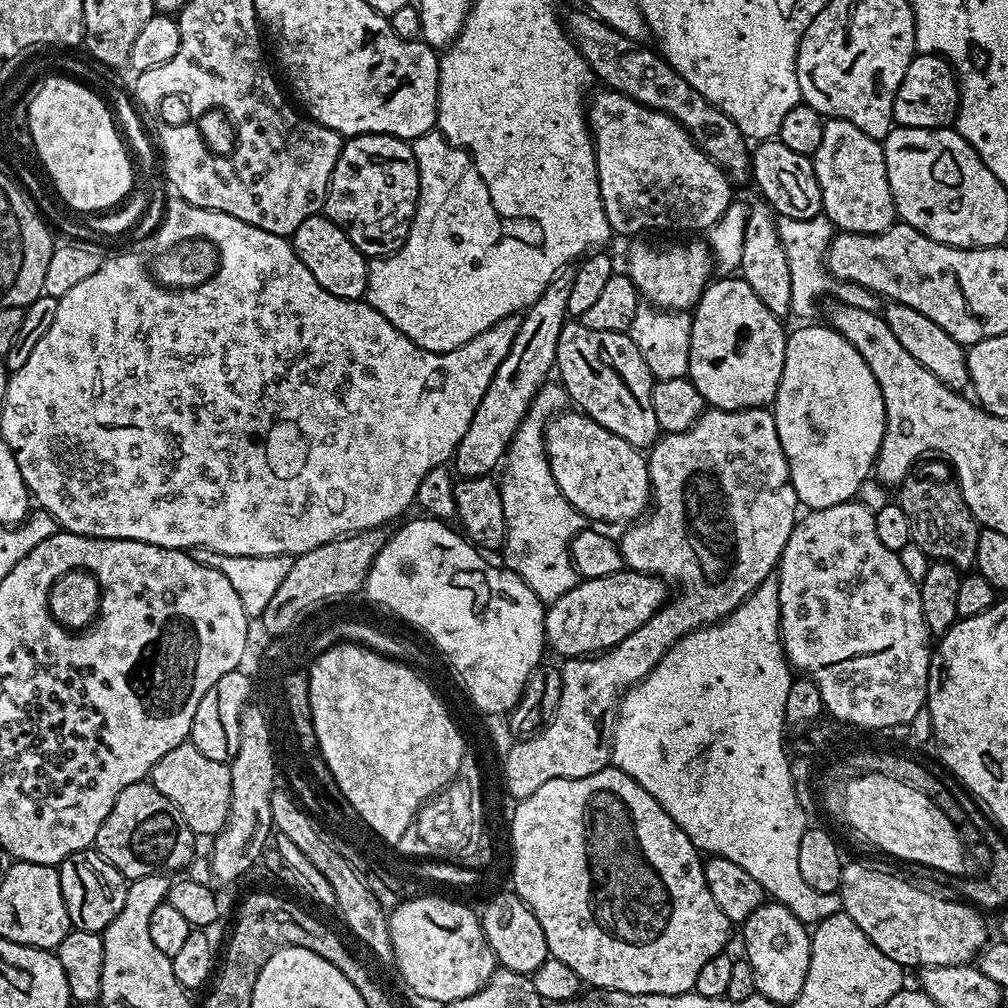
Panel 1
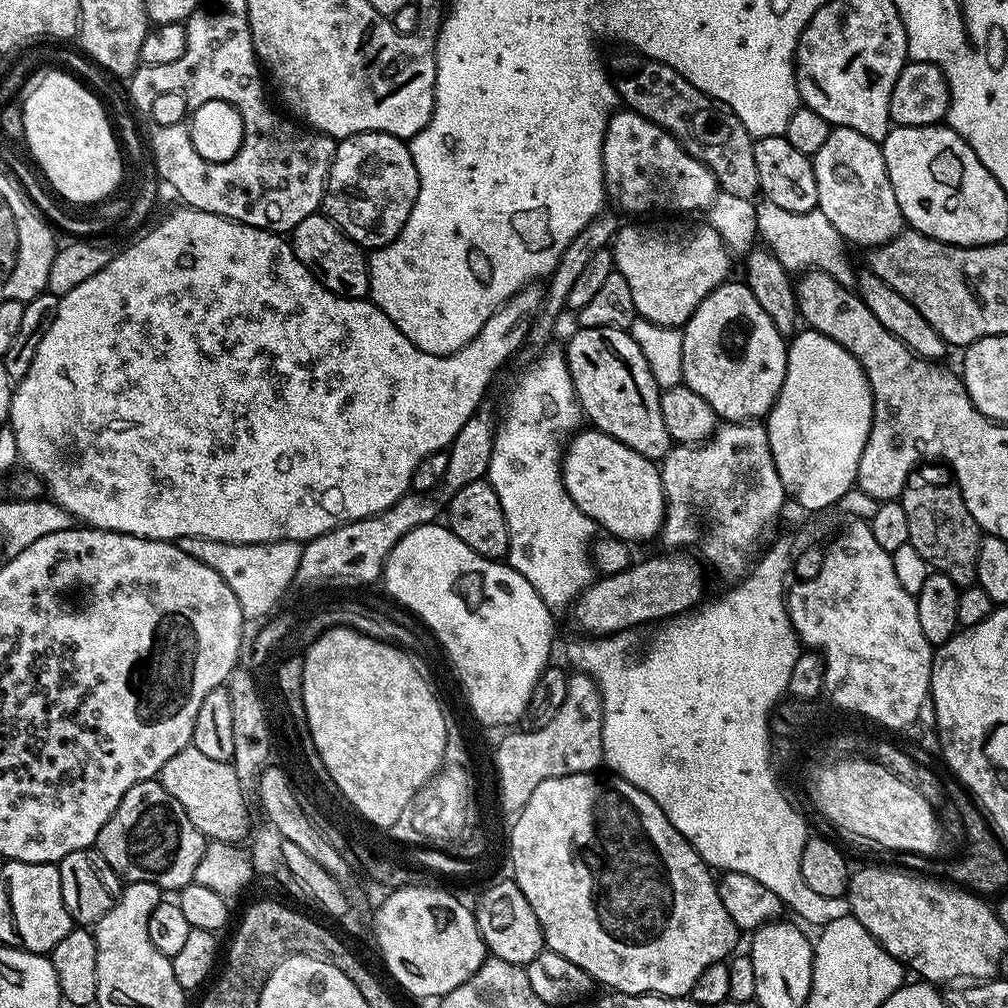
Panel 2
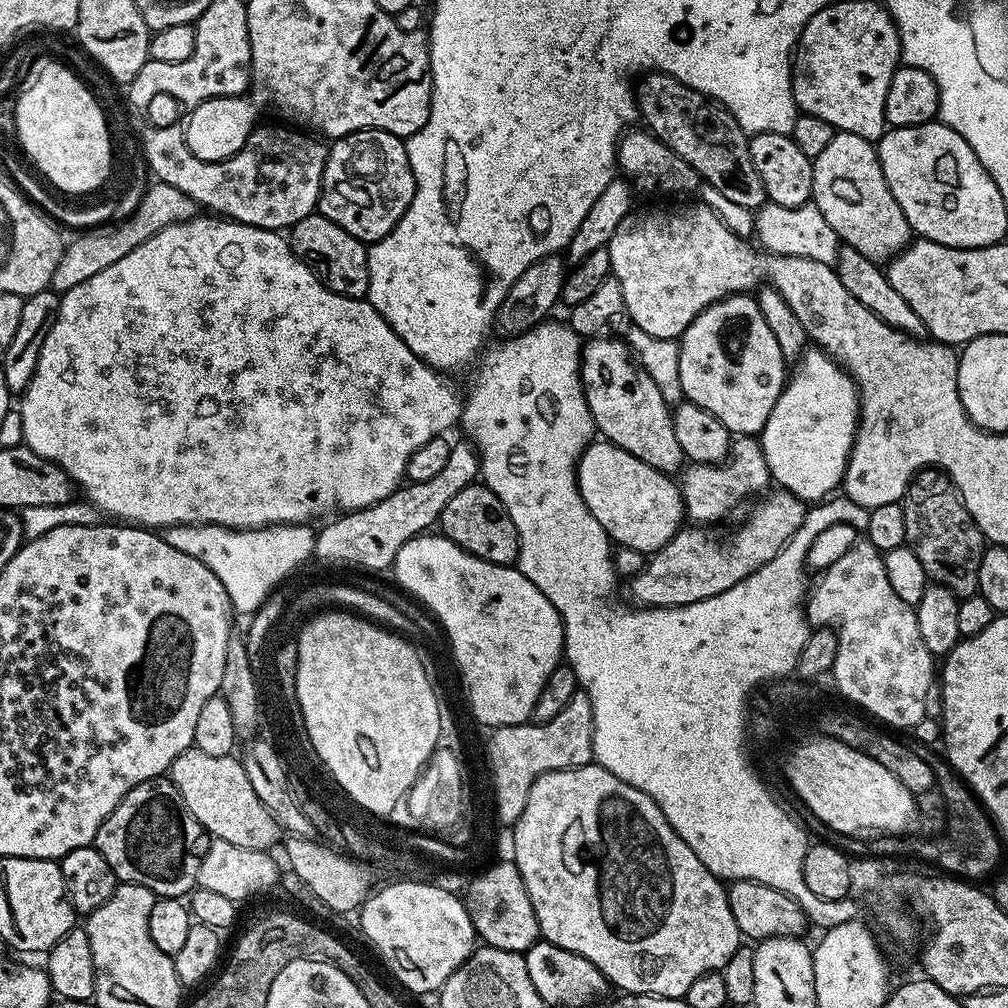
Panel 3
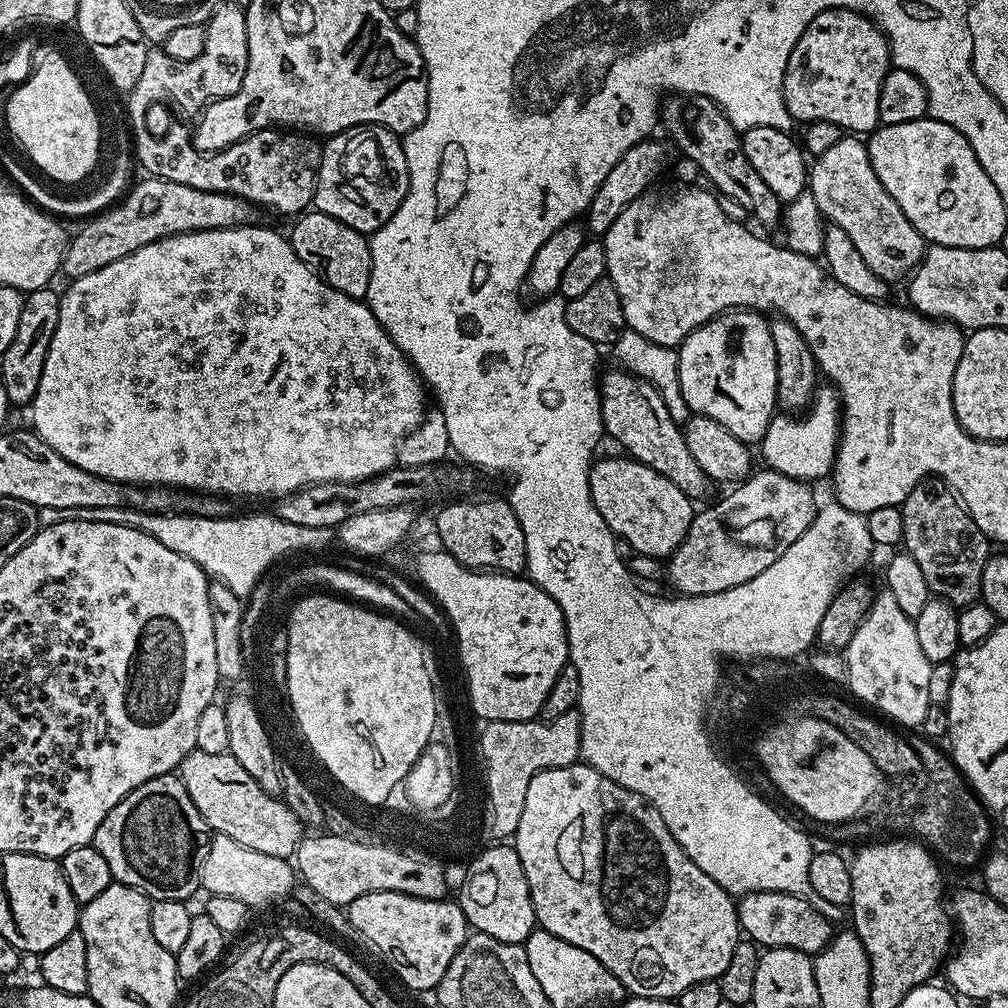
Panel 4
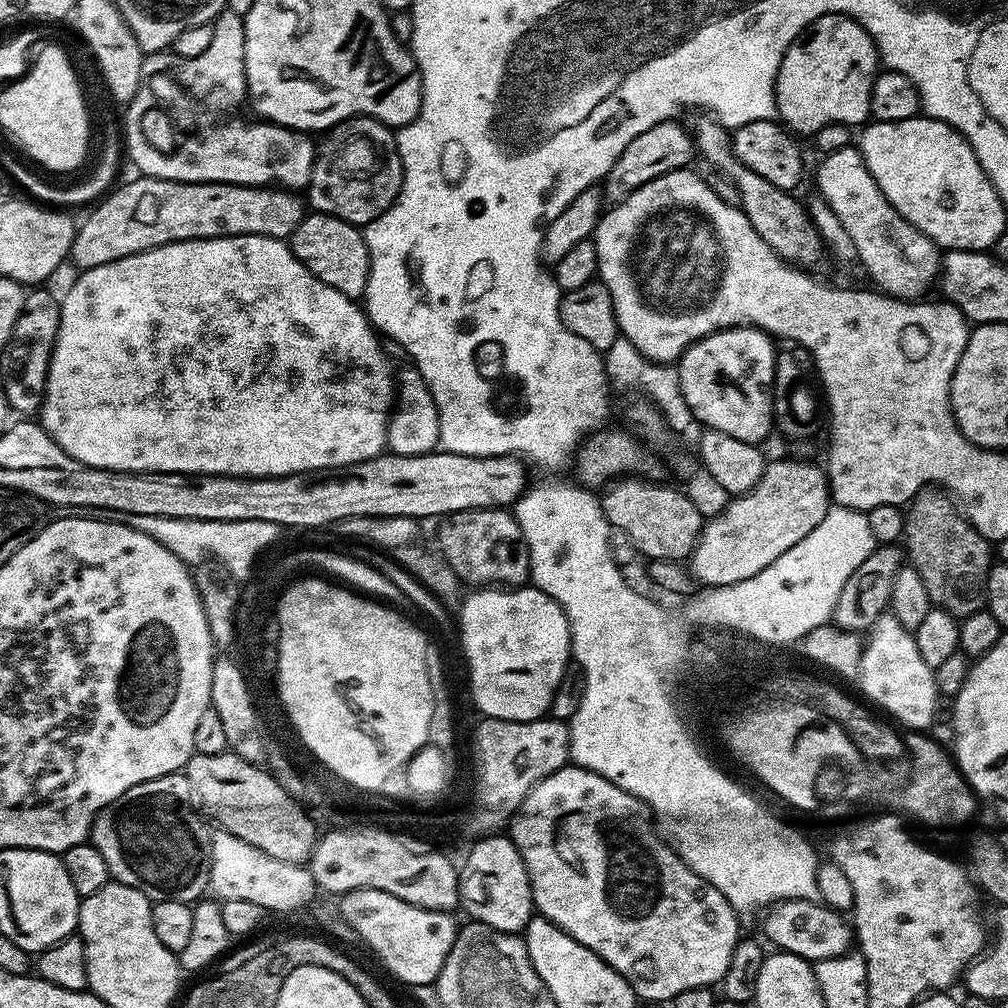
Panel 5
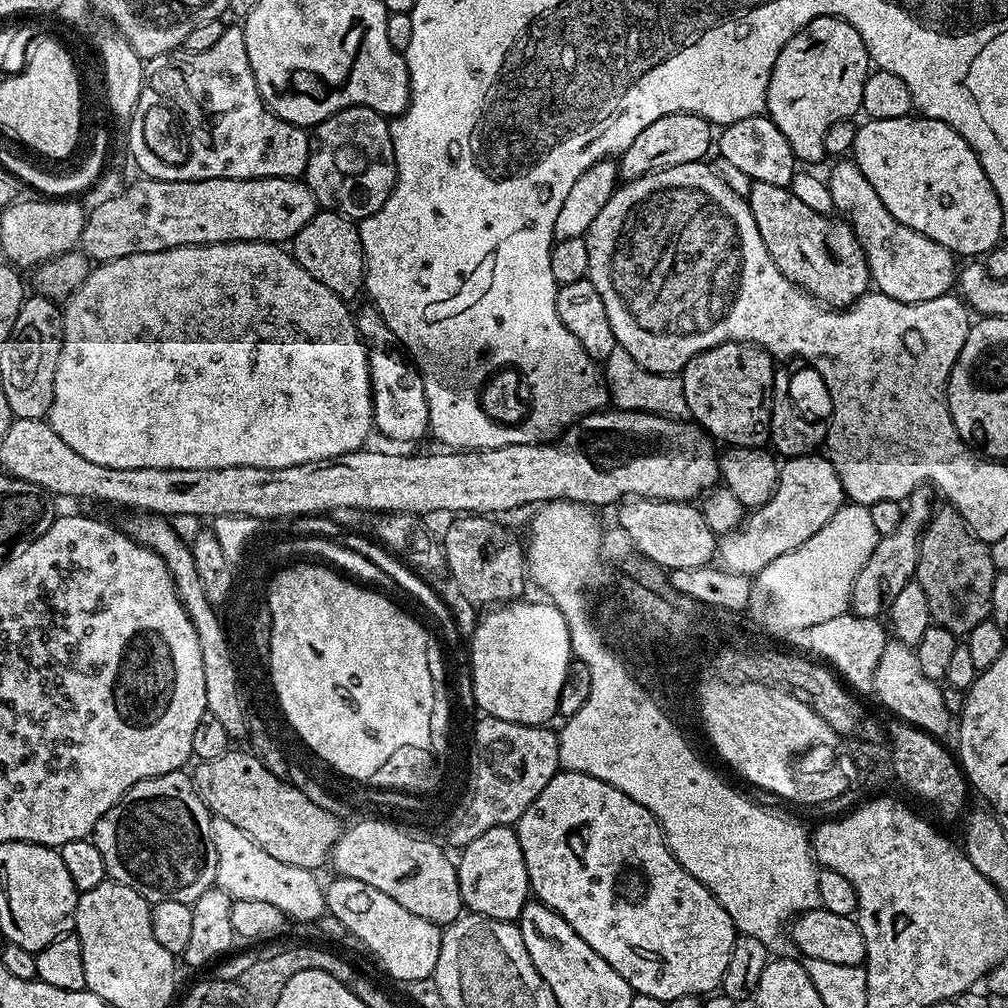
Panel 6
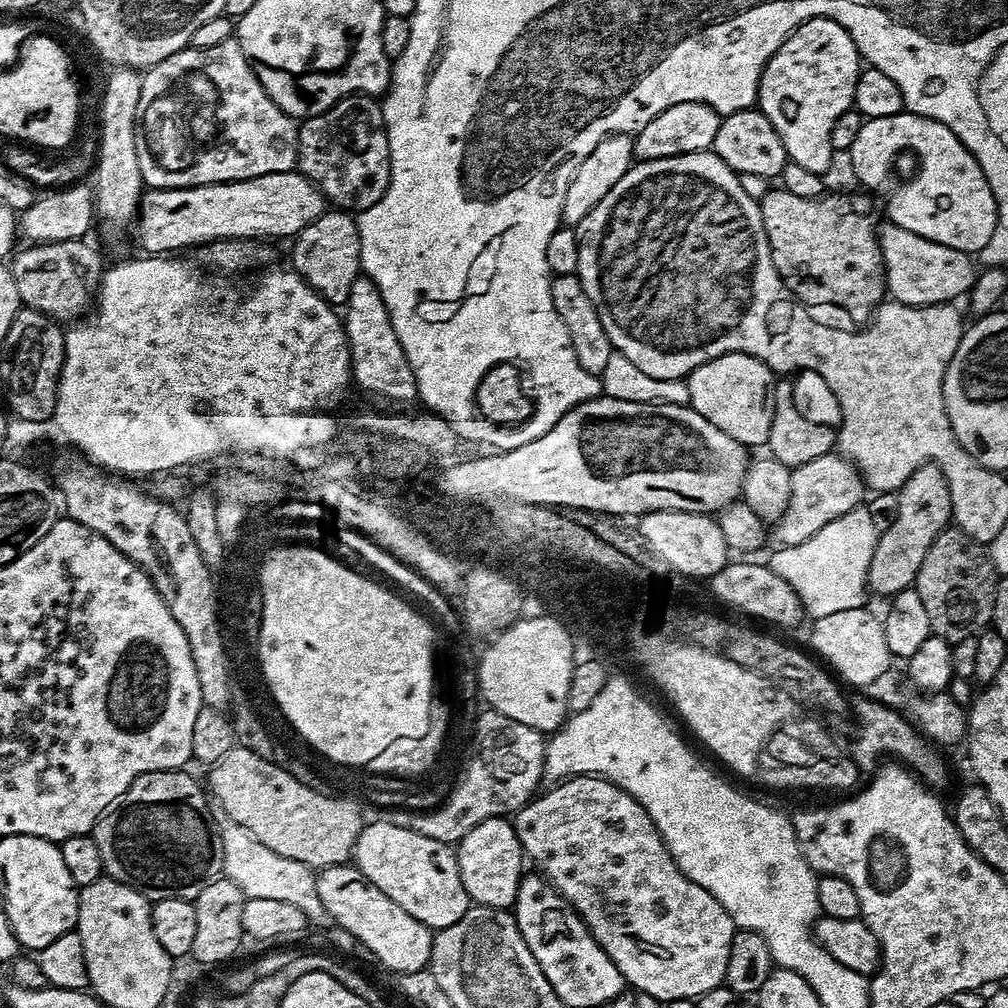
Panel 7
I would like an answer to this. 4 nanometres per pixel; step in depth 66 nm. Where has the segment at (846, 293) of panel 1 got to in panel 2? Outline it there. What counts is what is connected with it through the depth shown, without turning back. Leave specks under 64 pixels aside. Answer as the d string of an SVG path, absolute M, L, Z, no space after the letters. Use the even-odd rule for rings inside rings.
M769 200L759 201L754 216L756 228L769 251L778 258L778 262L789 272L804 272L807 270L826 272L838 281L844 288L853 289L857 273L853 271L846 258L846 242L838 234L820 209L794 214L793 211L783 210Z

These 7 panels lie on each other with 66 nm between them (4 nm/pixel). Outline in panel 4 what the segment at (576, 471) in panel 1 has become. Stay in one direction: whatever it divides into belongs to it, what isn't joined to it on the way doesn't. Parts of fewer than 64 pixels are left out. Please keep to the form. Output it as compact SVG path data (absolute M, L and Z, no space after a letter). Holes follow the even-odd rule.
M619 455L597 459L588 470L590 498L594 498L598 514L606 518L606 526L610 526L610 530L623 543L625 540L633 553L657 558L671 557L692 525L693 500L678 490L670 478L627 455Z

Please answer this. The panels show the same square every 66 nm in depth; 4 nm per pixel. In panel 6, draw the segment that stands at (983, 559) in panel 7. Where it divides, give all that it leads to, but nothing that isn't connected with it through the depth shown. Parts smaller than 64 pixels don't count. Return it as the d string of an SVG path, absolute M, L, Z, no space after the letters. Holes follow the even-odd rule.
M951 506L937 507L929 518L928 524L920 538L918 550L917 568L914 580L925 591L929 603L929 614L937 625L950 630L957 638L963 637L978 622L989 619L992 615L992 591L994 590L994 578L997 574L997 566L992 557L992 549L986 542L982 542L972 533L972 528Z

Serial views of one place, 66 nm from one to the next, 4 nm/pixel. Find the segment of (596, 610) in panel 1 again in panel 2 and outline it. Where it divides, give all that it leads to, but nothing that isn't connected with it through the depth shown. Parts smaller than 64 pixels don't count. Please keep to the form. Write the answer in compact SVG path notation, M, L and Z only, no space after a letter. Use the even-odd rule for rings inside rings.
M684 550L669 552L672 552L669 556L652 556L649 560L642 561L641 564L633 563L630 568L613 576L601 575L599 579L589 584L587 590L576 597L574 607L571 609L577 626L584 631L581 633L592 638L607 638L627 633L632 630L628 628L636 628L639 624L648 624L651 620L664 622L695 609L701 603L700 591L704 588L704 576L700 573L701 561L695 555Z

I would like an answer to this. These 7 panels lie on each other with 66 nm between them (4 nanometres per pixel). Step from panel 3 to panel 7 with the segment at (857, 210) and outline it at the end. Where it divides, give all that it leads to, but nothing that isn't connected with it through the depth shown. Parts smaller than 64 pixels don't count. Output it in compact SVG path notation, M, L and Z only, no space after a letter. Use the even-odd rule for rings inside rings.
M884 222L884 225L879 225L878 235L880 238L880 253L884 259L884 282L886 285L886 292L893 300L897 300L899 304L909 304L910 306L922 306L923 304L946 304L949 302L959 301L959 296L971 293L972 284L976 281L978 275L978 268L972 265L973 257L962 250L954 250L950 246L942 246L938 242L930 242L926 238L922 238L918 234L914 234L910 230L902 230L897 224L891 222Z

